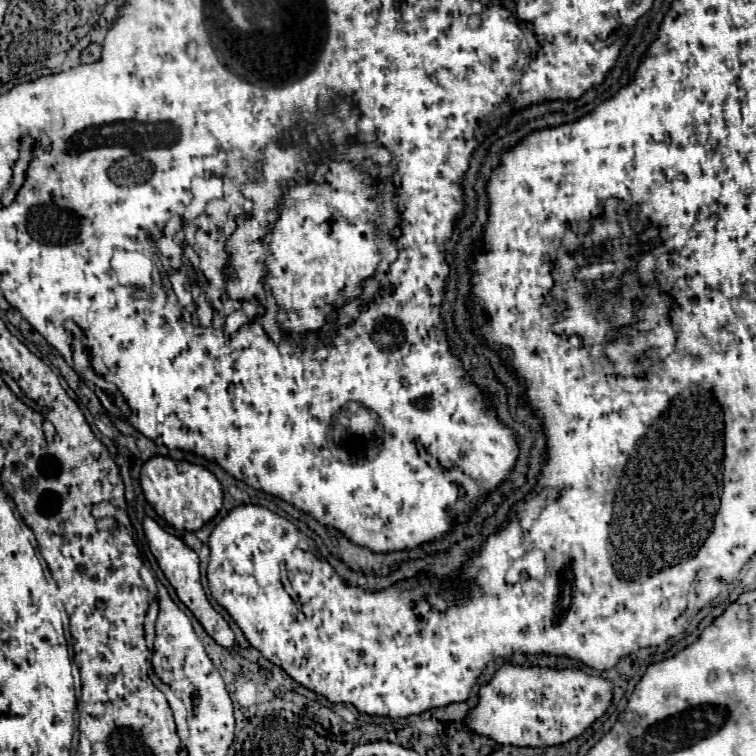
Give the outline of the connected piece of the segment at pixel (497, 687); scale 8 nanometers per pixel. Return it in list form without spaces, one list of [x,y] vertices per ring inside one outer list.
[[[502,666],[488,686],[480,690],[480,702],[466,716],[470,730],[494,738],[498,744],[512,746],[556,746],[580,736],[594,720],[598,720],[612,702],[612,684],[604,678],[590,676],[582,670],[550,670],[550,668],[524,668]]]

